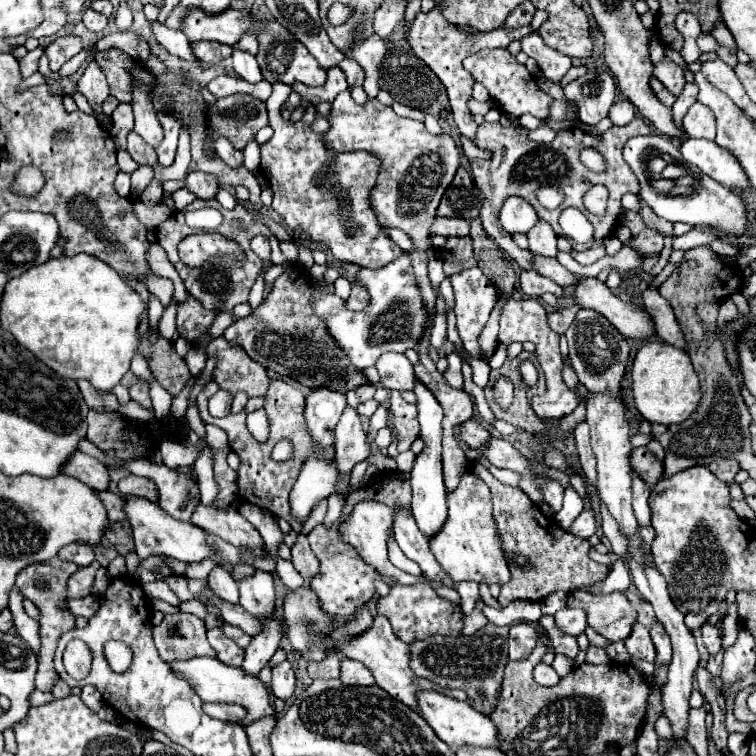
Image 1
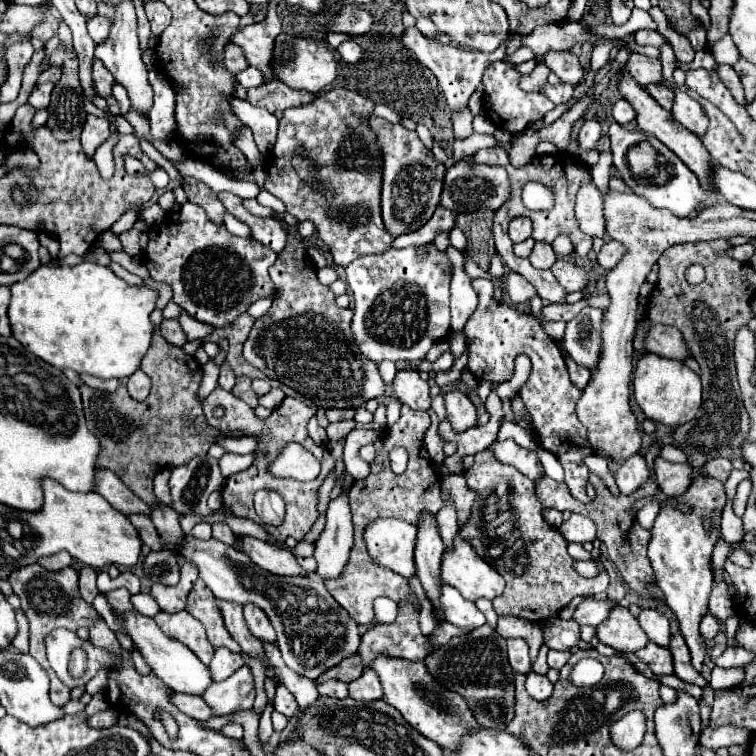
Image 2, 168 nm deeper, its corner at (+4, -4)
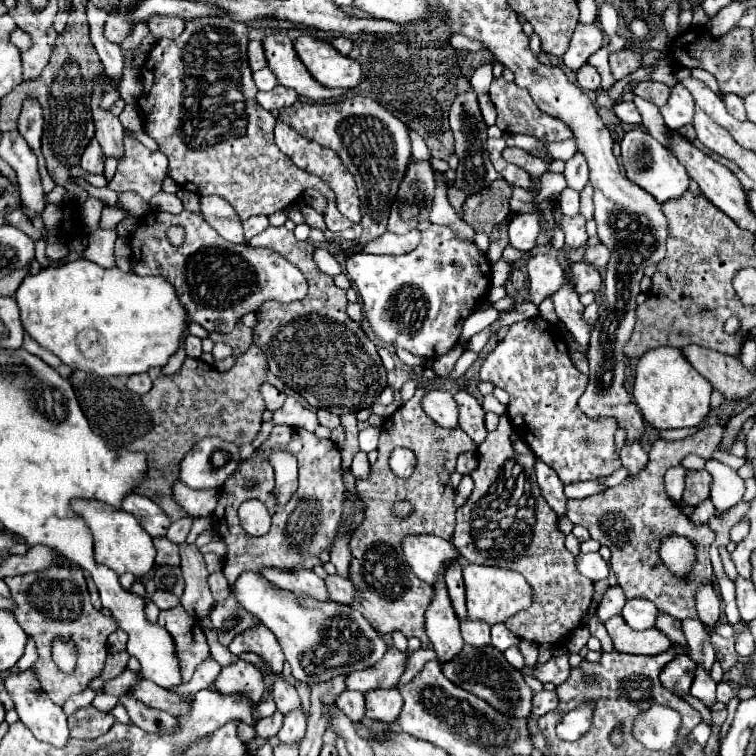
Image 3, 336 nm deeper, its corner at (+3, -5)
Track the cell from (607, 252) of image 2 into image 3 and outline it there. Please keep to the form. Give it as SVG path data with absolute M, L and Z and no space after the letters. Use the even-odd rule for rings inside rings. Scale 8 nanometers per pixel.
M601 243L593 245L593 247L587 247L583 259L587 263L591 263L593 267L597 267L599 271L603 271L605 265L607 265L607 261L609 261L609 249L605 245L601 245Z

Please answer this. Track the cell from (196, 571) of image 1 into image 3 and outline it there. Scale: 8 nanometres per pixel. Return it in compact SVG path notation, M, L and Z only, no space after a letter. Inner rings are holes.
M155 591L151 601L159 607L159 609L171 609L171 607L177 607L179 605L179 599L173 595L173 593L167 593L167 591Z

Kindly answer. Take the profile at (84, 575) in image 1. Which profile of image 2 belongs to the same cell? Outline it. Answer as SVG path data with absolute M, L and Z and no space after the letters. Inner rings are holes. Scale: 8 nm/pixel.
M82 566L80 570L80 582L78 582L78 590L80 590L80 596L92 604L94 596L98 594L98 588L96 588L96 570L90 568L90 566Z

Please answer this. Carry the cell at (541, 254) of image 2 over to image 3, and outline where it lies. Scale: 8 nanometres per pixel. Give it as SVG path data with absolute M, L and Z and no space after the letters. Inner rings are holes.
M533 255L527 261L529 295L535 305L551 297L565 283L565 271L553 255Z

